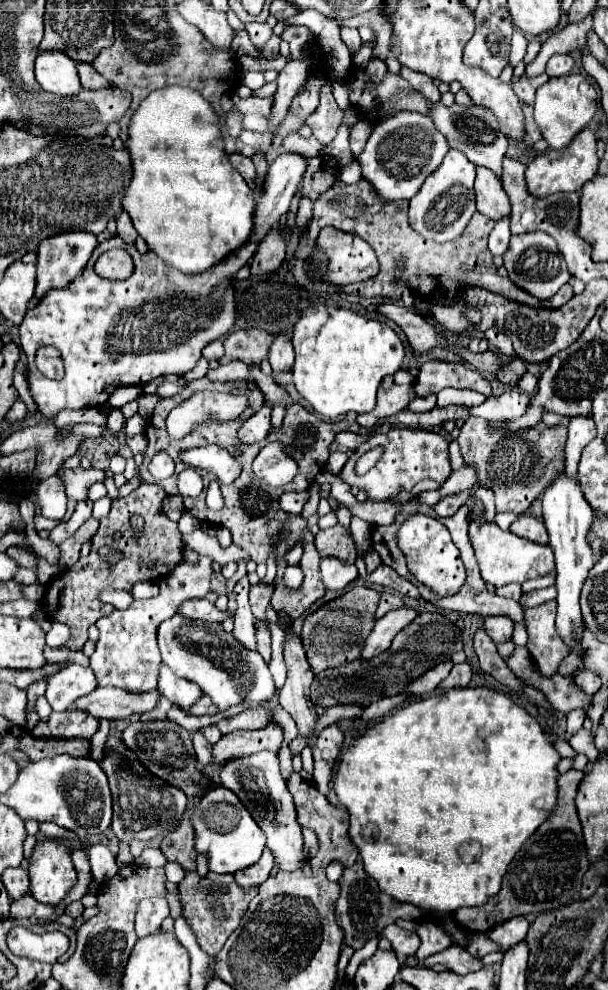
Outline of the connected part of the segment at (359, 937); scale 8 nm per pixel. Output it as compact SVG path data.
M356 862L354 866L344 870L344 876L338 880L340 884L340 898L334 904L338 926L344 932L344 946L350 946L354 950L360 950L370 938L378 936L384 926L394 924L398 918L402 920L420 920L420 908L412 904L396 902L392 896L380 892L378 884L364 874L362 862Z

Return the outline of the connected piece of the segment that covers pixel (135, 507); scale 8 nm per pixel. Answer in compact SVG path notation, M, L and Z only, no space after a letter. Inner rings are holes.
M142 482L130 496L114 500L110 514L102 520L114 522L114 532L122 532L122 542L110 540L104 530L100 530L94 538L98 538L98 546L108 546L112 550L118 550L122 554L122 558L116 564L108 564L98 556L98 552L92 552L80 568L78 568L78 564L74 564L72 570L66 570L64 574L56 576L50 582L50 586L46 590L46 598L44 598L46 604L44 606L46 606L46 614L50 616L52 622L62 622L62 624L70 626L70 638L66 640L64 648L82 650L86 636L88 636L88 628L100 616L108 616L114 610L114 606L102 604L98 600L98 592L102 588L112 584L112 588L116 588L116 590L130 590L134 586L134 582L150 580L150 578L162 578L162 576L170 574L170 570L174 570L184 560L182 558L184 542L180 538L178 524L168 520L162 512L164 496L166 496L166 492L162 486ZM134 514L144 518L142 532L134 532L134 528L130 524L130 518Z

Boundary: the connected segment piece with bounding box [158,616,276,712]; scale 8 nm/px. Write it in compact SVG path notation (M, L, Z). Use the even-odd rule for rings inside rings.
M172 616L158 626L158 648L162 660L174 670L174 674L180 674L180 678L190 678L192 682L196 682L202 688L202 692L208 694L216 706L220 706L222 712L228 706L240 704L244 700L270 700L276 692L272 674L264 664L262 656L258 652L242 648L230 632L224 632L222 624L188 622L188 618Z

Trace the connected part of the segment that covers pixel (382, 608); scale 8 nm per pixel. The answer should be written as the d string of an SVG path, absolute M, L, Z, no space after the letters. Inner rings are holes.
M384 592L382 594L382 600L380 600L380 606L378 606L378 612L376 612L376 618L382 618L390 610L396 610L396 608L402 608L402 606L404 606L404 602L402 602L400 596L394 596L390 592Z

